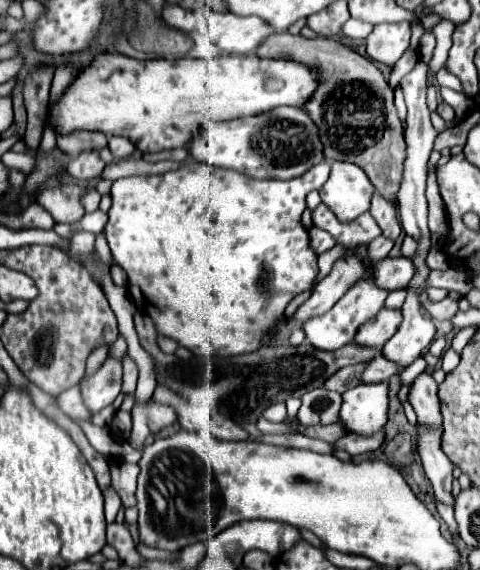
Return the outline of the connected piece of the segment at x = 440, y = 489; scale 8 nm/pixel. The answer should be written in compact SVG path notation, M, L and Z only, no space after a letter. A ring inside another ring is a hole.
M417 427L419 429L419 455L423 459L425 473L435 489L435 499L445 505L453 505L455 497L451 493L451 481L453 481L453 465L441 451L439 439L441 435L433 427Z

